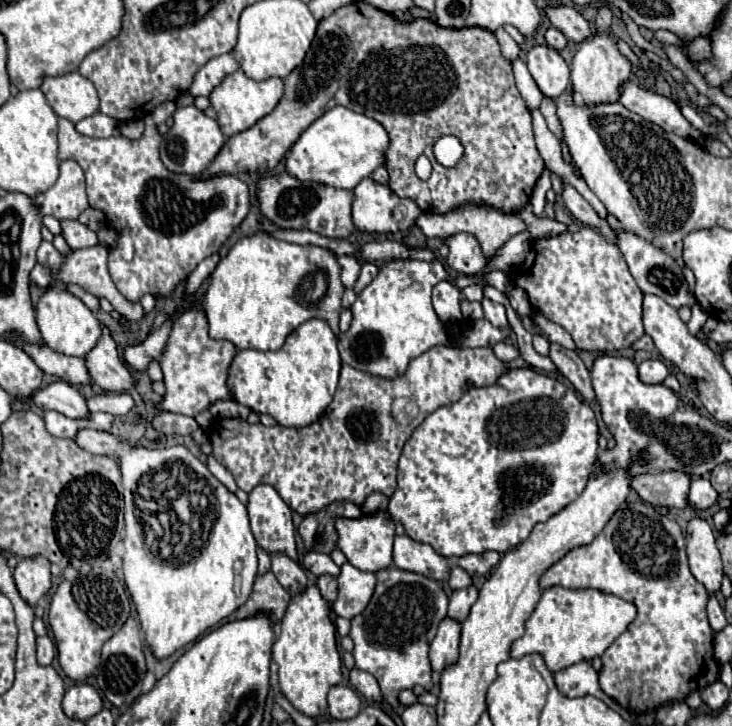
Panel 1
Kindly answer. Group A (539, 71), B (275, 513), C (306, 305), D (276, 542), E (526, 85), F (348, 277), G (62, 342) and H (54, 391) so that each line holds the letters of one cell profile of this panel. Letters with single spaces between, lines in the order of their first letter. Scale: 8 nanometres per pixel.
A
B D
C
E
F
G
H

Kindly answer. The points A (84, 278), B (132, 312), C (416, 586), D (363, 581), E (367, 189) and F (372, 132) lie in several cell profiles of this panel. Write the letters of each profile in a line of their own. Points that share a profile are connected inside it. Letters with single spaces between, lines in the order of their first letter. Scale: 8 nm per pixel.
A B
C
D
E
F

